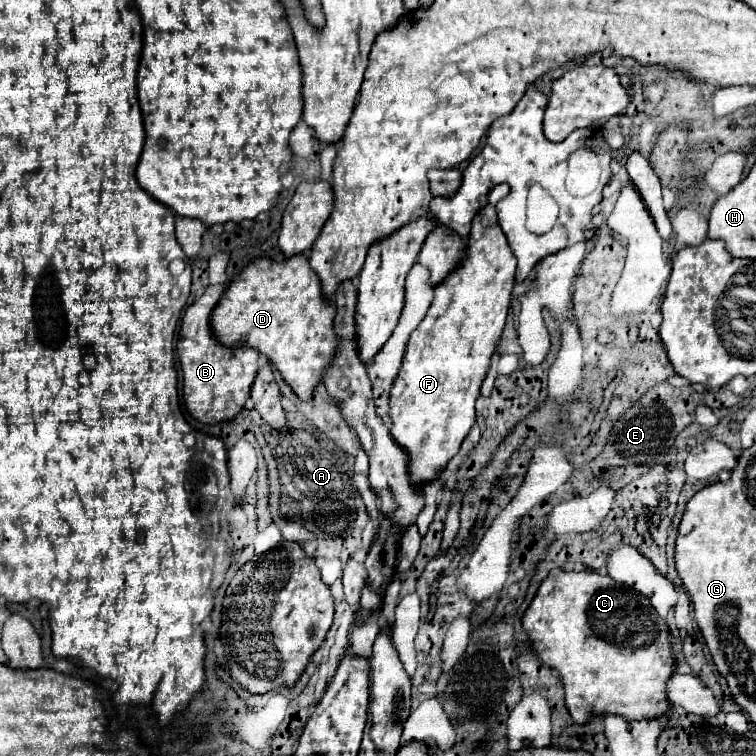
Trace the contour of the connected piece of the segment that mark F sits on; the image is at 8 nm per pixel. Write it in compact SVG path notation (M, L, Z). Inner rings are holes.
M496 185L488 193L488 205L472 223L466 259L442 285L434 287L434 301L408 339L400 373L390 391L390 433L396 445L406 451L410 479L420 489L440 477L476 423L474 403L504 329L516 257L496 221L496 203L508 191L508 185Z

